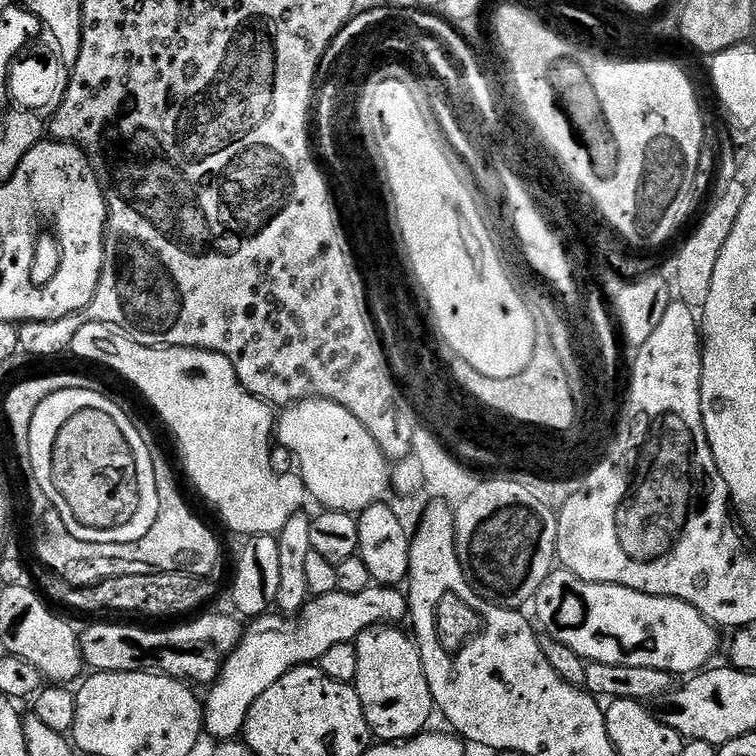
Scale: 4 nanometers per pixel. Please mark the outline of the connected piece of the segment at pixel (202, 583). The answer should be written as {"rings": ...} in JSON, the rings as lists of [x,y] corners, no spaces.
{"rings":[[[145,572],[142,576],[110,577],[100,582],[89,588],[65,587],[65,602],[80,612],[100,612],[105,608],[108,612],[141,612],[144,616],[180,618],[200,610],[195,608],[202,607],[216,592],[209,577],[190,576],[186,572]]]}

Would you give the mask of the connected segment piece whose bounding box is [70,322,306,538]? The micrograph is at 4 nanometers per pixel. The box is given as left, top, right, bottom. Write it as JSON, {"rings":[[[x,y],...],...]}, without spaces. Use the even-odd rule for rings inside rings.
{"rings":[[[89,322],[86,326],[82,326],[78,330],[78,334],[74,334],[74,342],[70,349],[71,355],[76,355],[80,360],[97,360],[100,364],[105,364],[108,368],[113,368],[120,376],[125,376],[146,399],[152,403],[152,408],[158,415],[164,419],[166,427],[172,431],[172,436],[176,439],[176,444],[180,447],[180,460],[184,463],[184,472],[192,479],[194,487],[200,491],[200,496],[206,503],[212,504],[212,508],[218,515],[224,519],[224,524],[232,532],[241,532],[244,538],[254,536],[276,536],[282,530],[282,526],[286,526],[286,522],[293,514],[301,511],[305,506],[306,489],[303,480],[299,475],[284,472],[279,476],[276,468],[272,465],[272,440],[274,444],[274,408],[273,405],[267,404],[265,400],[260,400],[257,396],[251,396],[240,384],[238,374],[234,370],[234,366],[230,362],[230,358],[226,358],[217,352],[207,352],[201,348],[147,348],[138,342],[134,342],[118,326],[107,324],[106,322]]]}

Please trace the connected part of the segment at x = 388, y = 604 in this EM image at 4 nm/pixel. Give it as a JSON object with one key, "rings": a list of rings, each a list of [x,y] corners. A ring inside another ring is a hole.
{"rings":[[[371,586],[358,594],[335,591],[309,599],[295,618],[272,615],[255,617],[245,627],[244,637],[228,656],[219,678],[207,689],[208,700],[206,696],[203,701],[204,731],[209,737],[213,736],[213,741],[237,739],[244,731],[244,723],[254,702],[266,694],[282,674],[302,664],[315,665],[326,650],[341,642],[353,643],[376,624],[396,626],[401,623],[399,620],[407,621],[408,597],[396,586]]]}

